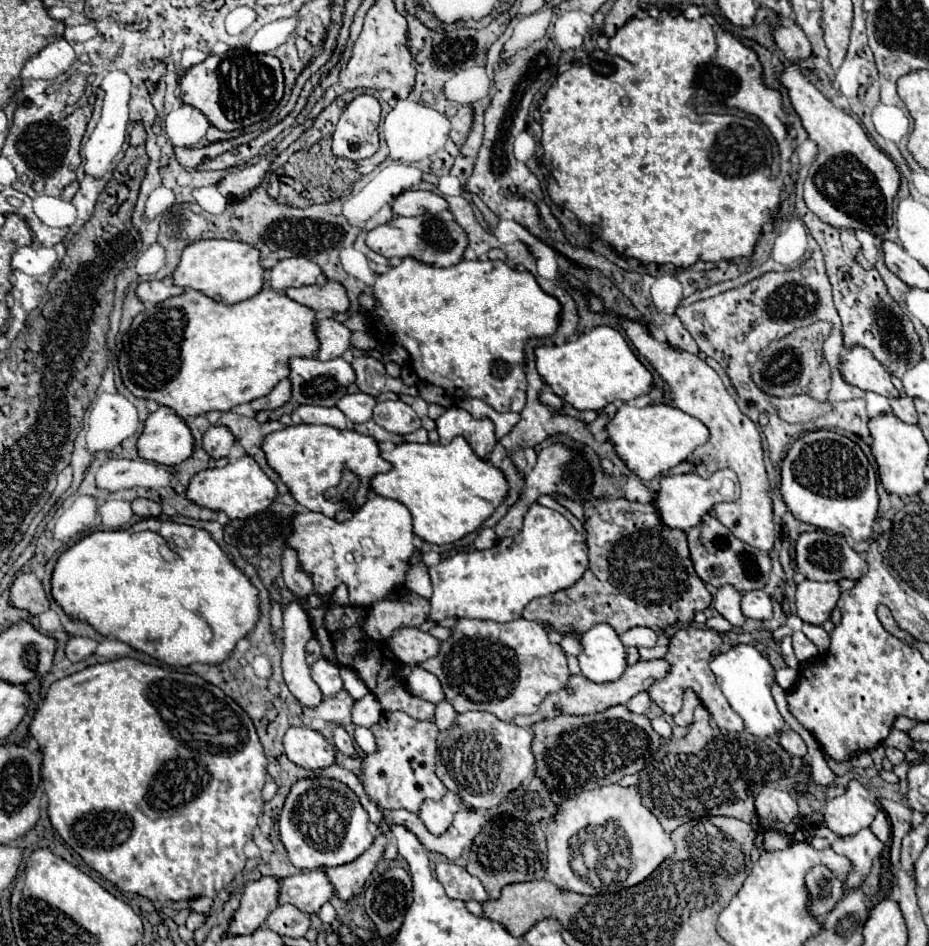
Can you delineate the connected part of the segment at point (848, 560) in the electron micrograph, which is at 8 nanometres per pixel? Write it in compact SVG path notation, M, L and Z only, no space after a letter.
M808 531L802 533L796 541L796 567L798 571L812 581L840 581L852 579L858 581L866 571L868 565L860 553L856 553L842 535L832 535L826 531Z

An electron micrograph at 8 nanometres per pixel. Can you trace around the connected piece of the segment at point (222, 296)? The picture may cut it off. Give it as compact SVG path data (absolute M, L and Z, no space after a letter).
M210 239L190 243L182 251L178 267L172 273L172 283L184 289L196 289L224 305L232 305L254 297L262 289L262 273L260 255L248 243Z

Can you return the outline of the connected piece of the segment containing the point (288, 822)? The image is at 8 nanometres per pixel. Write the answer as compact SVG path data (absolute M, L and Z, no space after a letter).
M312 777L296 781L286 797L278 825L292 865L302 871L350 863L374 843L374 837L368 831L368 815L358 803L358 797L334 779Z

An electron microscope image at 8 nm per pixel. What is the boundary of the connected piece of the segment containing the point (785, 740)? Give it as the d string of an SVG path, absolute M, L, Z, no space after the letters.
M784 729L778 735L778 743L784 747L784 751L788 751L792 757L806 757L806 745L802 741L802 737L792 731L792 729Z

